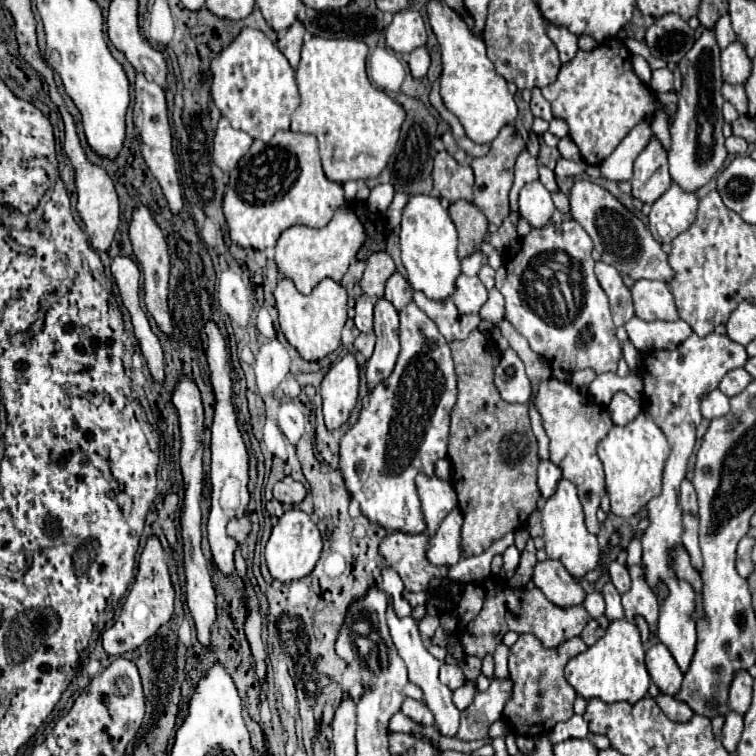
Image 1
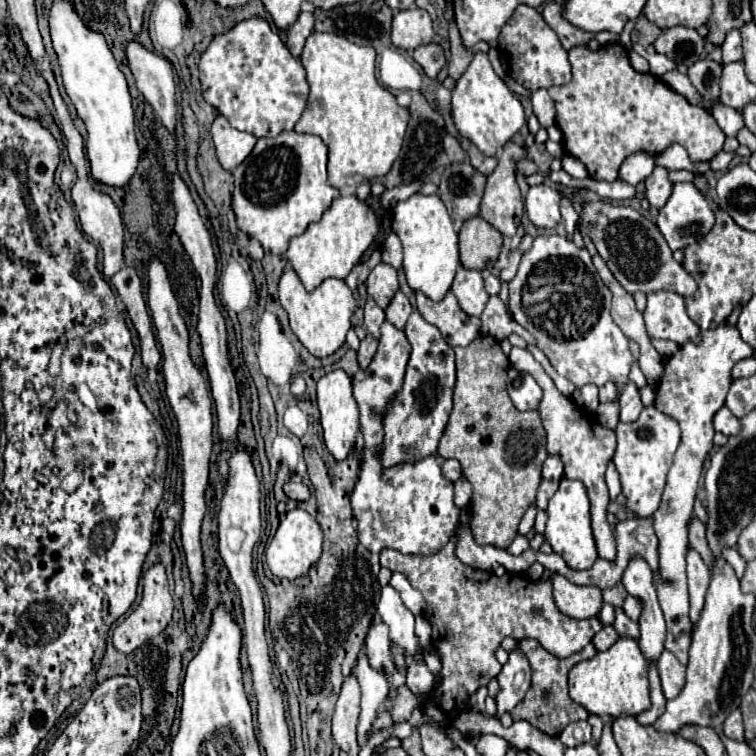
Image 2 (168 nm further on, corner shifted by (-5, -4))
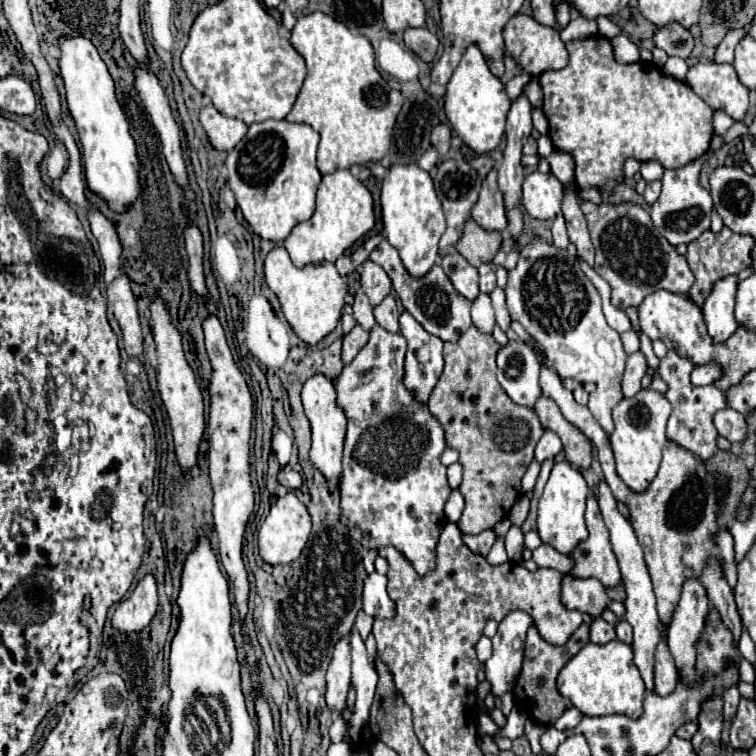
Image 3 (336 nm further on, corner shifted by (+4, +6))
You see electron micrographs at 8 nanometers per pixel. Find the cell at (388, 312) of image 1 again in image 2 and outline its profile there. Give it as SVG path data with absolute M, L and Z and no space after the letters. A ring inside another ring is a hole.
M390 322L382 324L378 352L364 370L364 380L354 382L354 400L360 410L360 432L364 436L358 482L350 494L350 506L358 520L358 540L370 552L394 548L402 554L430 556L448 544L456 530L460 508L454 504L454 486L442 474L438 456L428 456L414 464L382 468L382 418L392 398L402 390L406 364L410 358L410 342L402 330Z

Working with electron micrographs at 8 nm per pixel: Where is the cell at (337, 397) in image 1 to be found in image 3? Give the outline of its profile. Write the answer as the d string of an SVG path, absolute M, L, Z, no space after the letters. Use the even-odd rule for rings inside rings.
M315 374L303 384L301 398L303 398L303 408L305 408L305 414L311 422L311 432L313 432L313 444L311 444L311 452L309 452L311 462L315 464L315 468L319 468L325 474L325 478L339 480L341 478L341 454L343 454L347 416L345 416L343 408L337 404L335 384L331 378L327 378L323 374Z

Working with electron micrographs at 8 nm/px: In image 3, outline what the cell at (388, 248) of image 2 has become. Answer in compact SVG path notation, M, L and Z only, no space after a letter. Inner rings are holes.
M387 238L381 240L381 244L371 252L369 256L373 262L377 262L391 278L393 282L393 288L403 304L403 308L433 336L441 338L443 342L457 342L459 336L471 326L471 314L469 314L469 308L471 308L471 302L461 298L451 280L445 276L445 272L441 270L441 266L433 266L431 272L423 278L411 278L409 272L405 270L401 258L399 258L399 252L387 242Z

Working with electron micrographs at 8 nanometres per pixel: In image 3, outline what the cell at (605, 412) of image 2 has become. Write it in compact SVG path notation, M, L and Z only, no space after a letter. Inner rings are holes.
M535 236L521 250L517 266L513 270L509 270L505 296L507 296L507 308L509 308L511 318L521 322L523 328L527 330L527 334L531 334L537 344L541 344L551 368L555 368L555 372L561 378L573 378L581 384L587 384L587 382L597 384L597 390L593 394L589 394L587 408L591 410L591 414L595 416L599 426L605 430L605 434L611 436L611 432L613 432L611 410L623 398L621 396L621 378L623 378L627 354L623 350L619 332L607 324L603 310L601 310L599 292L593 286L593 282L585 276L585 272L581 270L579 258L571 256L563 248L557 248L555 244L549 244L543 236Z

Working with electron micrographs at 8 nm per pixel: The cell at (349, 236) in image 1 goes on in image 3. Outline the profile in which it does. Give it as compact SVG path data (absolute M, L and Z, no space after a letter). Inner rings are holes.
M337 170L329 176L323 176L323 182L317 190L315 214L307 222L297 224L285 238L283 246L297 268L323 260L335 262L355 240L365 236L373 226L375 214L371 192L355 176L351 176L349 170Z

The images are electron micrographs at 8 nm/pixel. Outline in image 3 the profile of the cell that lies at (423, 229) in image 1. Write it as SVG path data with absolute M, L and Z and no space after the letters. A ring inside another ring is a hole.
M417 164L391 166L381 188L381 212L385 238L399 250L407 272L413 278L423 278L439 256L439 238L445 232L445 216L431 176Z

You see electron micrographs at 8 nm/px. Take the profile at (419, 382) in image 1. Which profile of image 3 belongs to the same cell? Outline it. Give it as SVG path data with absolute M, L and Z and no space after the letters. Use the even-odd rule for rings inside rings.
M409 312L401 314L399 324L407 340L403 384L417 402L425 404L443 372L443 342L429 334Z

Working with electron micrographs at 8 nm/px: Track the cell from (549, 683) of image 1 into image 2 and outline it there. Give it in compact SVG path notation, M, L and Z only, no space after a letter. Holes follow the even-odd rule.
M520 640L520 648L528 656L530 666L532 666L532 686L526 692L524 700L510 712L512 718L514 720L526 720L534 728L538 728L538 730L542 730L544 734L550 734L550 736L558 736L574 720L586 720L588 712L580 704L574 704L570 700L570 696L568 696L568 672L578 662L590 660L590 658L596 656L594 644L588 644L584 650L576 652L576 654L564 658L564 660L558 660L556 656L552 656L550 652L546 652L540 646L538 640Z

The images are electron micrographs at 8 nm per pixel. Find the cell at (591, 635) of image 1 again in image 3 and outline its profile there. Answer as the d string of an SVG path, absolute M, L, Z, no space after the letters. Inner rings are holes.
M593 618L591 622L591 642L595 644L605 644L615 638L615 628L607 624L603 618Z

